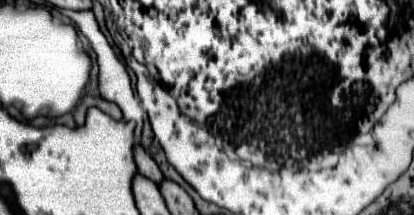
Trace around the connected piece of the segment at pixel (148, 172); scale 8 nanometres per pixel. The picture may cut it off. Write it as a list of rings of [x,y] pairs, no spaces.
[[[138,146],[138,152],[136,152],[136,160],[138,160],[138,168],[140,168],[140,174],[142,174],[142,176],[150,178],[150,180],[156,182],[156,184],[162,184],[162,180],[164,180],[162,170],[158,168],[158,164],[156,164],[156,162],[144,152],[144,148],[140,148],[140,146]]]

